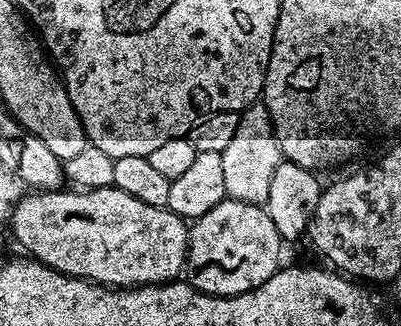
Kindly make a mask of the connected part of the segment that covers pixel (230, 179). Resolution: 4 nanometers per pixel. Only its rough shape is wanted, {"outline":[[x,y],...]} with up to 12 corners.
{"outline":[[265,103],[222,151],[227,196],[265,204],[283,162]]}

